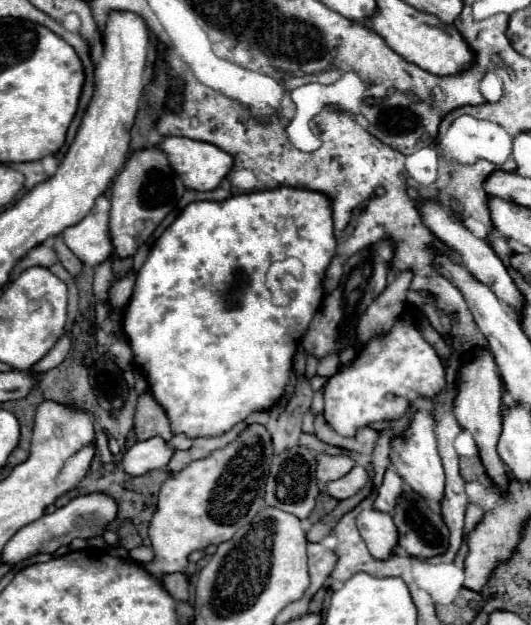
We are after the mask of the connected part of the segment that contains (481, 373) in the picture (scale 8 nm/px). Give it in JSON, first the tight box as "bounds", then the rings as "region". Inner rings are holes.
{"bounds":[455,349,513,491],"region":[[[479,349],[475,353],[475,359],[471,363],[465,363],[459,377],[459,397],[455,401],[455,417],[463,429],[467,429],[479,449],[481,463],[487,471],[487,477],[505,491],[509,481],[513,479],[509,469],[505,469],[505,463],[501,461],[497,453],[497,441],[501,437],[501,421],[503,421],[503,399],[501,399],[501,379],[497,375],[497,365],[489,351]]]}

